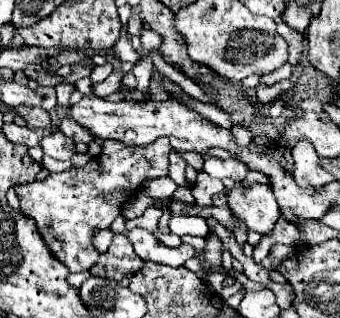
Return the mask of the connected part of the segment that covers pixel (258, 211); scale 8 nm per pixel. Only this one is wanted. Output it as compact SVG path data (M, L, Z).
M243 183L235 185L235 189L229 193L229 207L245 221L251 231L261 235L269 235L281 217L271 187L261 183L251 187L245 187Z

